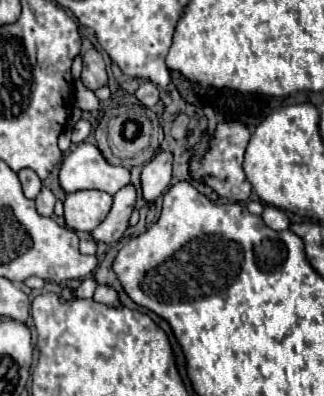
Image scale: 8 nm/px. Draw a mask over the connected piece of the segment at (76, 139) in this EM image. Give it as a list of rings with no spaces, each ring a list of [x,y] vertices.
[[[79,120],[79,122],[75,124],[75,128],[73,128],[71,142],[73,142],[73,144],[81,144],[81,142],[89,136],[89,132],[91,132],[91,124],[89,124],[87,120]]]

